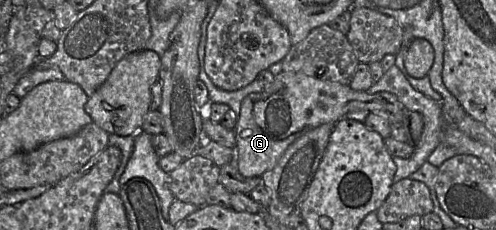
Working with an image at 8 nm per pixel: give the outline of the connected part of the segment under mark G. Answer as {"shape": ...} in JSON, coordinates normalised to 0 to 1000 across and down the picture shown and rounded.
{"shape":[[[567,309],[554,330],[552,357],[542,378],[522,404],[502,409],[488,439],[478,539],[470,561],[476,587],[474,704],[478,735],[492,770],[526,770],[534,743],[556,717],[583,630],[627,561],[659,535],[677,539],[702,491],[720,478],[766,496],[778,509],[788,539],[810,535],[815,474],[819,470],[800,422],[784,400],[746,409],[738,396],[716,396],[706,370],[623,335],[611,317]]]}

